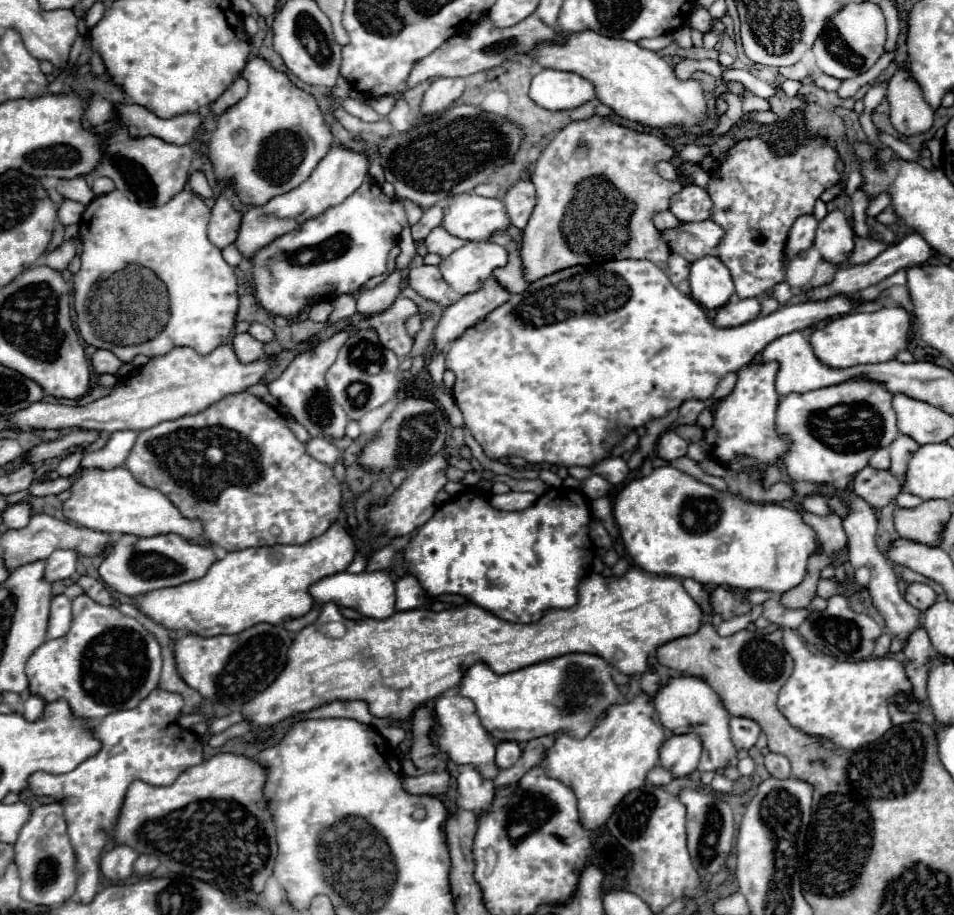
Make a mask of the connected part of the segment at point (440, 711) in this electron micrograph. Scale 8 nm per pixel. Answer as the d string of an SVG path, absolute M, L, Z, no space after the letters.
M442 695L434 701L434 713L438 719L438 743L440 749L444 753L448 753L448 757L456 763L456 765L472 765L476 767L482 777L494 781L498 775L498 767L494 763L494 751L496 745L492 741L492 737L484 731L484 727L480 725L476 713L474 713L474 705L460 697L460 695Z

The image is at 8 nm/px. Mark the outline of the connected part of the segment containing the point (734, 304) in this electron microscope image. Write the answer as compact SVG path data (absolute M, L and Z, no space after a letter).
M734 299L718 309L714 317L716 327L738 327L752 319L756 319L760 313L760 301L758 299Z

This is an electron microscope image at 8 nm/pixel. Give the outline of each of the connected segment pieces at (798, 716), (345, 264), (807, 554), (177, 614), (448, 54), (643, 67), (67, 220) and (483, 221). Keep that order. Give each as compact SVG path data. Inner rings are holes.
M784 627L784 647L794 659L794 671L778 693L778 709L792 725L848 749L866 745L892 727L886 697L896 689L910 687L902 661L880 657L842 663L834 657L818 655L788 627Z
M372 179L364 181L360 189L354 191L346 201L326 209L322 215L306 219L298 229L274 239L270 245L262 247L250 257L250 263L254 267L252 289L256 301L270 315L278 315L284 319L298 319L300 311L308 305L312 297L322 297L324 301L332 301L338 295L354 293L368 279L372 279L374 275L382 275L386 271L388 251L392 249L392 243L398 241L400 231L404 229L406 223L408 223L406 211L402 203L392 197L386 197L376 181Z
M670 465L656 467L650 475L624 485L614 499L614 521L626 551L640 569L654 575L690 577L708 587L726 585L732 589L762 589L784 595L804 581L808 573L806 561L818 553L818 535L802 521L796 509L774 503L758 505L742 501L736 495L720 493Z
M334 523L324 535L312 539L306 545L274 545L274 547L232 551L224 559L218 559L202 579L134 597L134 603L144 615L148 615L156 623L162 623L166 629L188 631L188 633L202 635L202 637L236 635L236 633L240 633L252 625L258 625L258 623L282 625L286 621L304 617L314 607L314 599L310 595L310 585L320 581L322 577L346 571L346 567L352 563L354 555L356 555L356 545L352 541L352 535L346 531L346 527Z
M482 17L482 21L478 21L468 37L462 37L462 35L456 35L452 39L448 39L446 43L442 43L432 55L428 55L426 59L420 59L410 77L408 77L408 87L414 87L422 81L428 81L428 79L436 79L438 75L446 75L446 77L468 77L468 75L474 75L478 71L486 71L486 69L492 69L496 65L500 65L502 61L510 59L512 55L516 53L530 53L532 47L540 41L548 41L548 39L556 39L556 29L544 25L540 19L536 17L526 17L524 21L512 25L512 27L494 27L488 17Z
M590 29L564 35L566 43L562 43L562 47L542 43L542 47L538 47L538 55L530 57L544 69L554 67L558 71L574 71L592 81L596 87L596 97L616 115L646 127L692 127L706 121L708 107L702 87L692 79L676 79L674 69L658 53L646 51L632 41L606 37Z
M64 201L58 209L58 221L60 225L72 225L72 223L80 223L82 219L82 213L84 213L84 205L82 203L76 203L76 201Z
M462 193L446 201L442 227L466 241L486 241L490 235L510 225L506 207L500 199L486 199L474 193Z

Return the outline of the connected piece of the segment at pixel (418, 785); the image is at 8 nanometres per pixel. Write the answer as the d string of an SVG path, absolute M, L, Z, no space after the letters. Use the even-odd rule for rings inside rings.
M446 769L424 773L416 777L404 777L404 789L412 795L444 795L450 791L450 773Z

